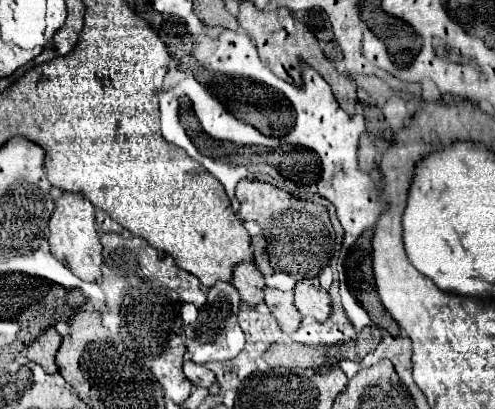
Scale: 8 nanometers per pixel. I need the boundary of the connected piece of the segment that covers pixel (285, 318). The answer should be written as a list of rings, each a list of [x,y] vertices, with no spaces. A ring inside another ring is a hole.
[[[265,289],[265,303],[271,309],[273,317],[279,321],[279,327],[285,329],[285,333],[293,333],[299,329],[301,313],[293,305],[293,293],[283,293],[279,289]]]

